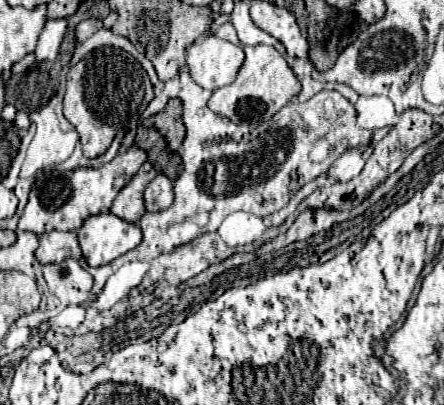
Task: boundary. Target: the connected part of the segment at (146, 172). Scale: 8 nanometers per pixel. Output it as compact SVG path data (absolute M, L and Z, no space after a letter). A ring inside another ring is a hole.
M147 161L139 173L119 191L119 195L115 197L113 201L113 207L111 207L111 213L115 213L117 217L129 221L129 223L135 223L143 217L145 213L145 203L143 203L143 191L145 187L155 179L157 171L153 169L153 165Z

